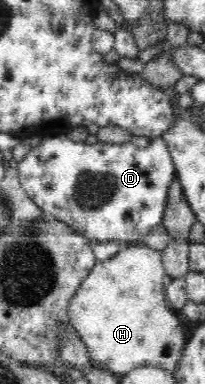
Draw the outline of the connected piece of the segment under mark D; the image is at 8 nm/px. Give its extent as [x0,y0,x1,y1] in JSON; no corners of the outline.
[17,135,177,244]

